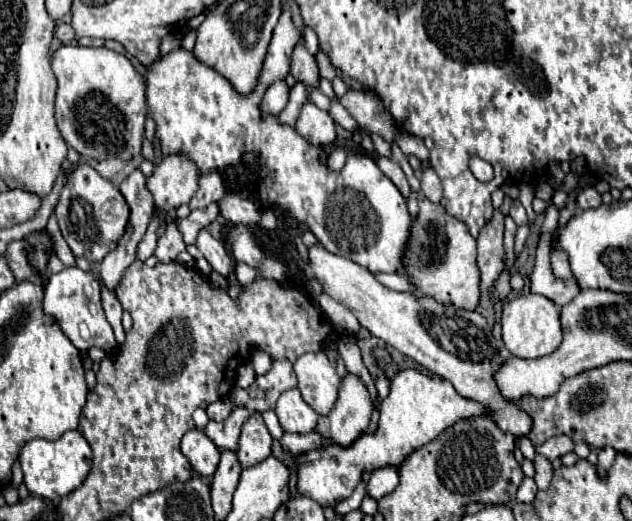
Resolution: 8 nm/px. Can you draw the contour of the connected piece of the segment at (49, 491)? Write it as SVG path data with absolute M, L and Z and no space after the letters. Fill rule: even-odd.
M70 430L58 440L34 438L20 450L20 464L24 470L24 482L30 494L46 498L50 502L60 502L64 496L74 492L88 476L92 466L92 448L80 430Z

